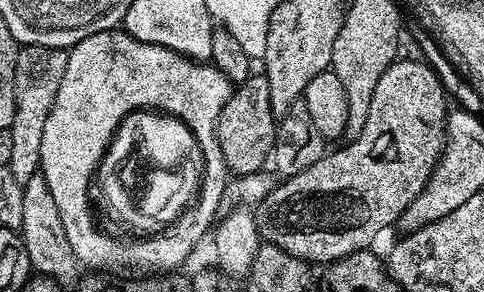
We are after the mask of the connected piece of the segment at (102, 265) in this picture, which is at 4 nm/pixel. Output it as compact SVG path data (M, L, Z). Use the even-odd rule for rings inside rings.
M119 28L90 35L68 49L66 75L62 75L62 83L58 83L58 95L54 99L54 107L50 107L46 127L42 130L39 172L46 179L46 187L50 187L50 196L58 207L62 227L66 227L66 239L70 239L70 247L74 247L74 255L81 266L92 271L103 271L109 275L160 275L165 271L179 270L180 264L199 247L200 240L207 233L209 236L222 205L219 200L212 201L211 195L205 191L192 201L186 215L179 218L180 229L172 227L159 235L119 241L118 238L103 233L96 226L96 221L92 218L92 209L88 206L88 188L93 188L97 169L113 133L124 117L136 110L157 110L176 117L196 137L203 160L209 166L210 164L219 166L222 162L222 151L218 147L216 124L218 115L222 107L226 107L226 99L230 99L233 88L233 84L225 79L215 65L190 61L180 53L170 51L166 47L158 47L154 43L142 43Z

